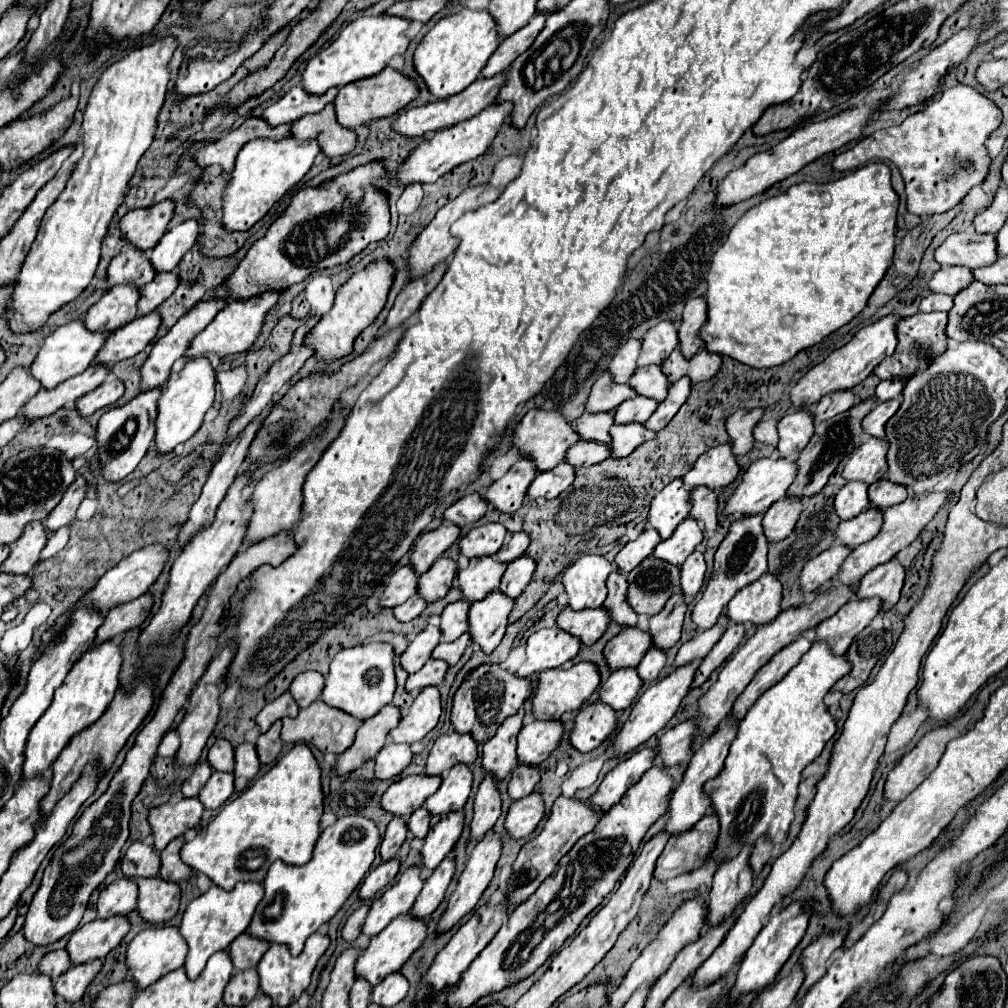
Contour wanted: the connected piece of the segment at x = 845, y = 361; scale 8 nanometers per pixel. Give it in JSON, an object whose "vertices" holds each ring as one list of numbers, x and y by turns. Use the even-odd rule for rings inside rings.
{"vertices":[[886,316,882,320,878,320,876,324,870,324,866,328,862,328,858,334,854,334,854,338,834,350,824,362,820,362,818,366,814,366,812,370,808,370,798,384,790,390,790,400,794,408,806,408,810,404,816,404,822,396,838,392,838,390,850,390,856,384,860,384,864,378,868,378,872,374,872,370,894,352,896,348,896,332,894,332,894,324,898,322,896,316]]}

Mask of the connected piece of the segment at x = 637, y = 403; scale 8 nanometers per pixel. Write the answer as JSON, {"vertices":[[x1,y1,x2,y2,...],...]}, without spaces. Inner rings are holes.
{"vertices":[[644,396,630,398,616,406,614,410,614,424,630,424,630,422,646,422,654,408,658,406,656,400,646,400]]}

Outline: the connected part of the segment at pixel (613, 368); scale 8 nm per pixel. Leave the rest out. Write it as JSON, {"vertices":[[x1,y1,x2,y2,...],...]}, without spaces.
{"vertices":[[628,340,612,358,612,362,608,364,608,372,612,376,612,380,616,384,626,384,626,380,630,380,630,376,634,374,636,360,638,360,638,352,640,352,640,340]]}

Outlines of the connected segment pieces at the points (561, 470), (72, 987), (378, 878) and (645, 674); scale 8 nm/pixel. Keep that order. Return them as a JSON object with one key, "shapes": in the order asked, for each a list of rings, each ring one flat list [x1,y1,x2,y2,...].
{"shapes":[[[562,462,556,468,552,468,550,472,536,474,530,488,526,490,526,498,528,500,538,500,538,498,552,500,560,492,564,492,572,482,574,482,574,468,570,468,570,464,566,464,566,462]],[[100,960,70,966,58,980,54,980,54,992,62,996,66,1002,78,1002,100,968,102,968]],[[398,858,388,860,388,862,382,862,378,868,374,868,374,870,362,880,362,884,360,884,360,888,358,888,358,898,362,898,362,900,374,898,374,896,398,874,398,868,400,868]],[[650,648,646,652,646,656,640,660,640,664,636,666,638,668,638,676,644,680,644,682,654,682,662,670,666,662,666,654,664,652,658,652,658,648]]]}

